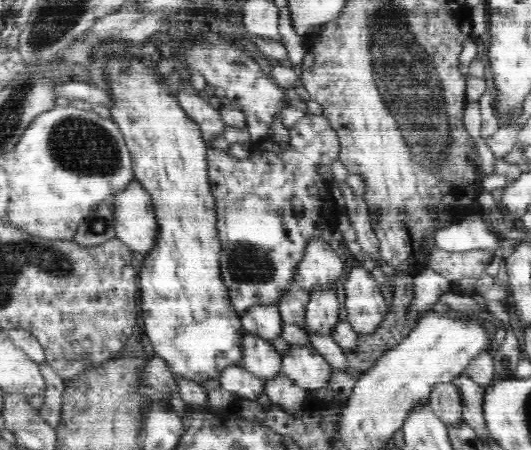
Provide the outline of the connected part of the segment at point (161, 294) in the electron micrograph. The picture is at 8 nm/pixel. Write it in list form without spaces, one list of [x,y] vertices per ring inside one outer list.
[[[124,52],[122,54],[121,58],[109,57],[104,66],[105,79],[109,83],[107,92],[114,102],[109,110],[131,153],[134,178],[151,195],[159,224],[155,244],[144,254],[142,266],[137,271],[142,302],[140,320],[155,354],[167,362],[174,375],[199,384],[209,378],[217,380],[226,366],[237,365],[241,360],[245,330],[241,317],[232,309],[226,284],[221,278],[222,250],[217,232],[218,213],[208,177],[207,142],[199,125],[187,117],[171,90],[163,85],[162,76],[140,60],[127,59]]]

